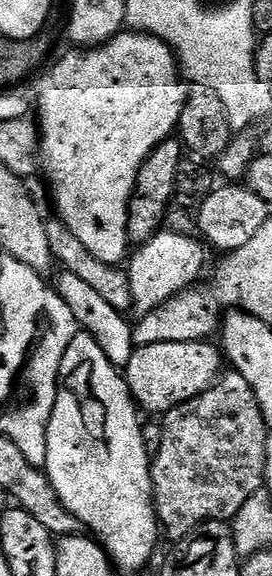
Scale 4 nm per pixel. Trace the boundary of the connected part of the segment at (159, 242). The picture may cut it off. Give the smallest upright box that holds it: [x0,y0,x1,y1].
[128,230,206,314]

